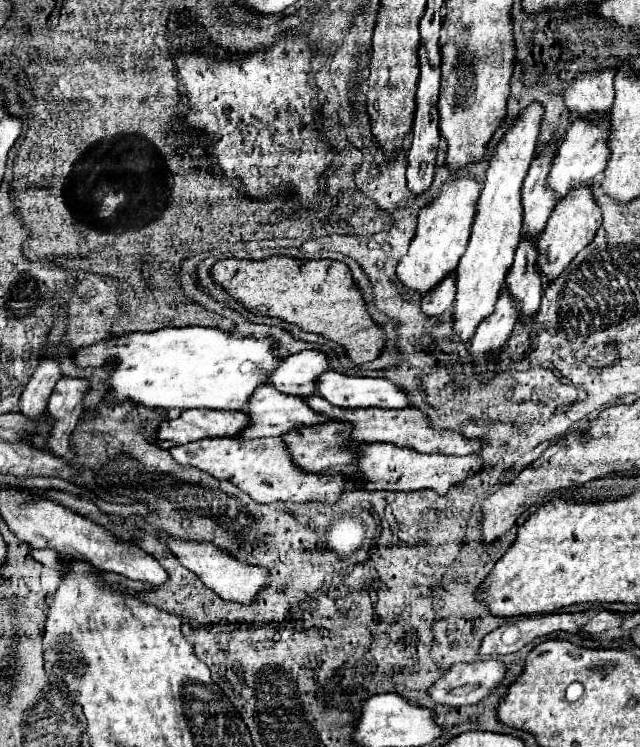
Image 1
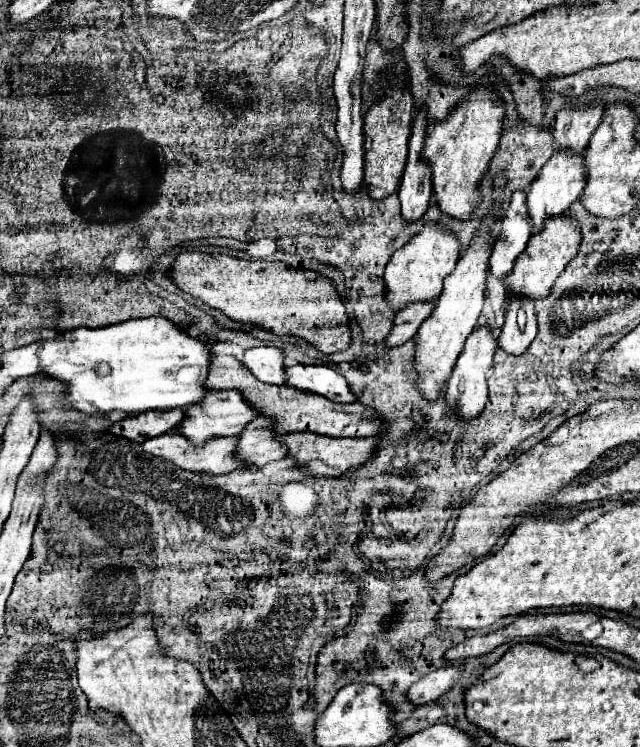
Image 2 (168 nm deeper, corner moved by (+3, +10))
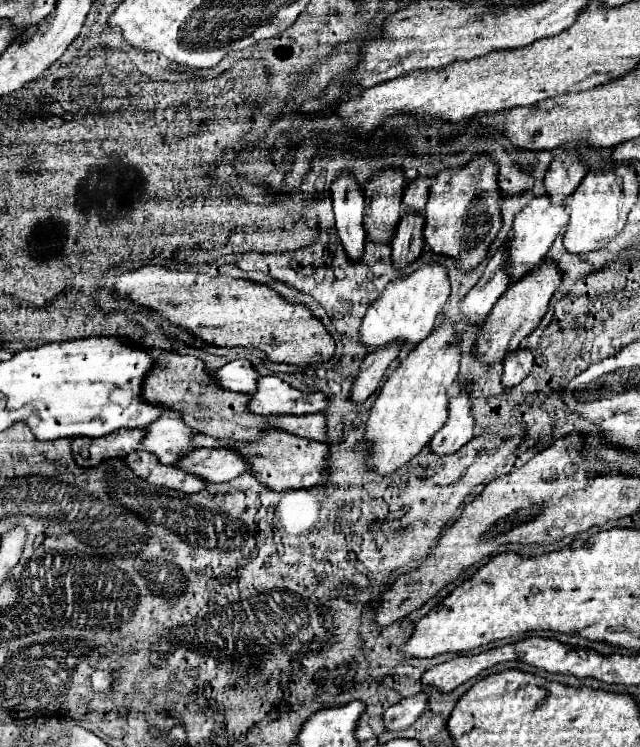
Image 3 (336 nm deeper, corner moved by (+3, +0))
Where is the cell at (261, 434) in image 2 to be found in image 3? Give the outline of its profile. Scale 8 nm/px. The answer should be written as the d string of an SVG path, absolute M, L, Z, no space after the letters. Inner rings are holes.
M199 448L177 462L179 468L207 480L207 482L229 482L249 472L249 462L237 454L237 450L221 448Z

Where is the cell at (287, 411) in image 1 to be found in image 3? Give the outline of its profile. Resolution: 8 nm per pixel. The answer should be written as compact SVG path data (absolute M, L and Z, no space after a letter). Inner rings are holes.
M169 410L147 426L143 448L153 452L163 464L177 464L177 458L197 450L193 446L193 434L197 432L191 430L187 422L183 422L183 414Z

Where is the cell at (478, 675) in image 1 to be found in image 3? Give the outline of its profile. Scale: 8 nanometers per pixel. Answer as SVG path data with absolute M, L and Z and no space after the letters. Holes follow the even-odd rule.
M419 692L411 698L403 698L389 710L385 710L385 726L387 730L405 730L409 728L427 708L429 700L425 692Z

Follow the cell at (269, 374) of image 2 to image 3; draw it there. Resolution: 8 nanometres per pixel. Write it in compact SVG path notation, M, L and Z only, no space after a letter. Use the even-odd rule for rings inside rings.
M237 358L213 372L213 378L221 388L245 394L253 394L253 386L257 386L259 376L261 374L257 372L257 368L245 358Z

